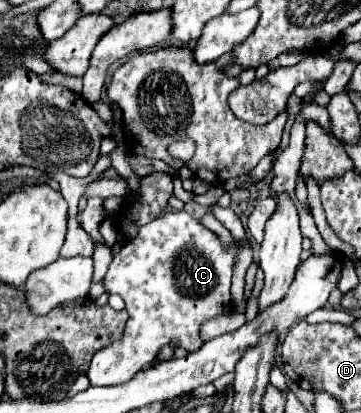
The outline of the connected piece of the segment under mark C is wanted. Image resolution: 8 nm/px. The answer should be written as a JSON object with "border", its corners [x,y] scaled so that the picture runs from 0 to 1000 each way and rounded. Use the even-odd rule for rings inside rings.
{"border":[[[510,508],[443,518],[416,542],[388,547],[382,571],[327,605],[288,673],[294,707],[332,712],[338,726],[349,731],[349,755],[360,760],[360,775],[349,780],[349,799],[332,828],[310,828],[305,838],[294,838],[294,847],[271,847],[271,857],[260,857],[255,881],[238,901],[249,930],[321,935],[355,925],[377,901],[388,901],[404,881],[416,881],[432,867],[438,847],[454,833],[471,833],[476,823],[488,823],[493,838],[515,843],[521,852],[548,847],[560,833],[548,809],[554,785],[604,760],[637,755],[637,673],[648,630],[654,605],[648,610],[620,605],[604,571],[576,552],[565,552],[543,528],[532,528]]]}

